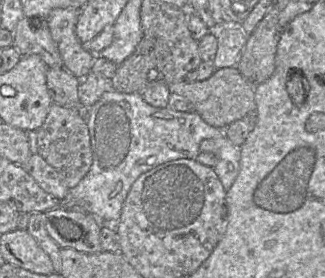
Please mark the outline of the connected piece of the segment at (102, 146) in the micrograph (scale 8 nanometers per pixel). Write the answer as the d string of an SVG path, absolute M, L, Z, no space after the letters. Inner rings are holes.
M108 89L95 104L84 110L84 116L90 135L92 165L81 181L69 190L69 199L72 204L81 206L84 212L92 214L103 223L108 223L105 225L115 225L119 220L129 190L140 175L169 161L195 159L204 139L215 141L217 163L213 169L225 191L230 189L239 173L241 146L234 145L225 136L224 129L208 125L196 112L175 111L169 106L153 107L143 100L141 94Z

